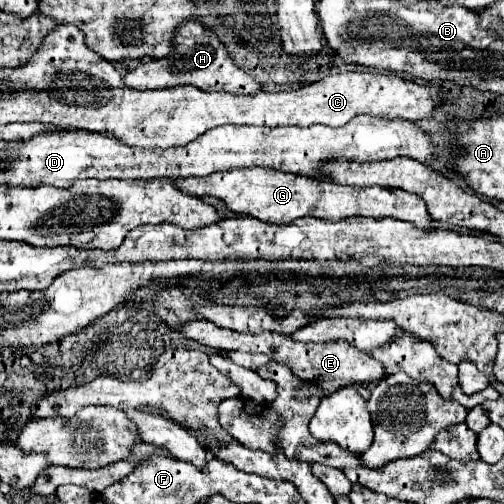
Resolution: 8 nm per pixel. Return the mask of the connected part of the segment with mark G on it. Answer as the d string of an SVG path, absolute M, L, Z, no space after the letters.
M271 167L233 169L233 171L213 173L207 177L177 179L175 183L187 195L217 197L231 211L245 213L269 223L291 223L301 217L321 217L327 221L341 221L353 215L363 215L373 219L393 217L393 219L409 221L419 229L431 229L431 223L433 223L421 195L407 193L403 189L393 189L393 187L347 187L335 181L309 179L303 175L283 173Z

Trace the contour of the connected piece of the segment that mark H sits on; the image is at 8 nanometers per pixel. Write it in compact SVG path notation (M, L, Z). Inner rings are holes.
M185 23L185 27L177 29L177 35L183 37L183 45L163 59L153 59L149 63L139 65L135 71L125 75L125 85L145 91L145 89L167 89L177 85L195 85L203 91L229 91L233 95L255 95L263 91L263 85L255 81L253 75L241 69L241 65L227 53L227 47L217 39L215 33L203 29L199 23Z

